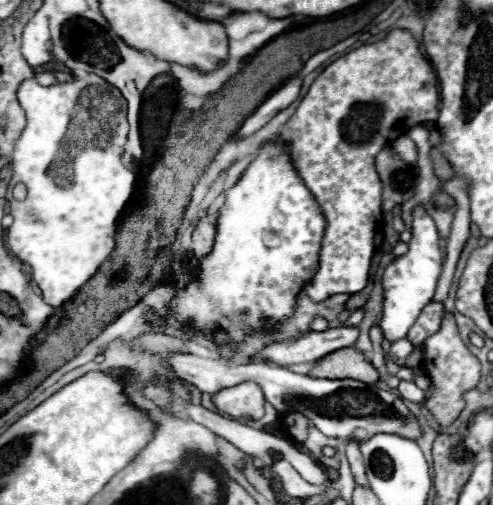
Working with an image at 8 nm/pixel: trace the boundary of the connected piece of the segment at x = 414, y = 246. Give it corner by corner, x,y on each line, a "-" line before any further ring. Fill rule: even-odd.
418,206
414,210
414,222
412,222
412,240
410,240
408,254
396,258
382,276
384,284
384,314
380,318
380,328
384,330
384,336
394,342
400,338
406,338
406,332
416,322
422,308
434,298
436,282
442,270
442,254
438,248
438,228
432,220
432,216

